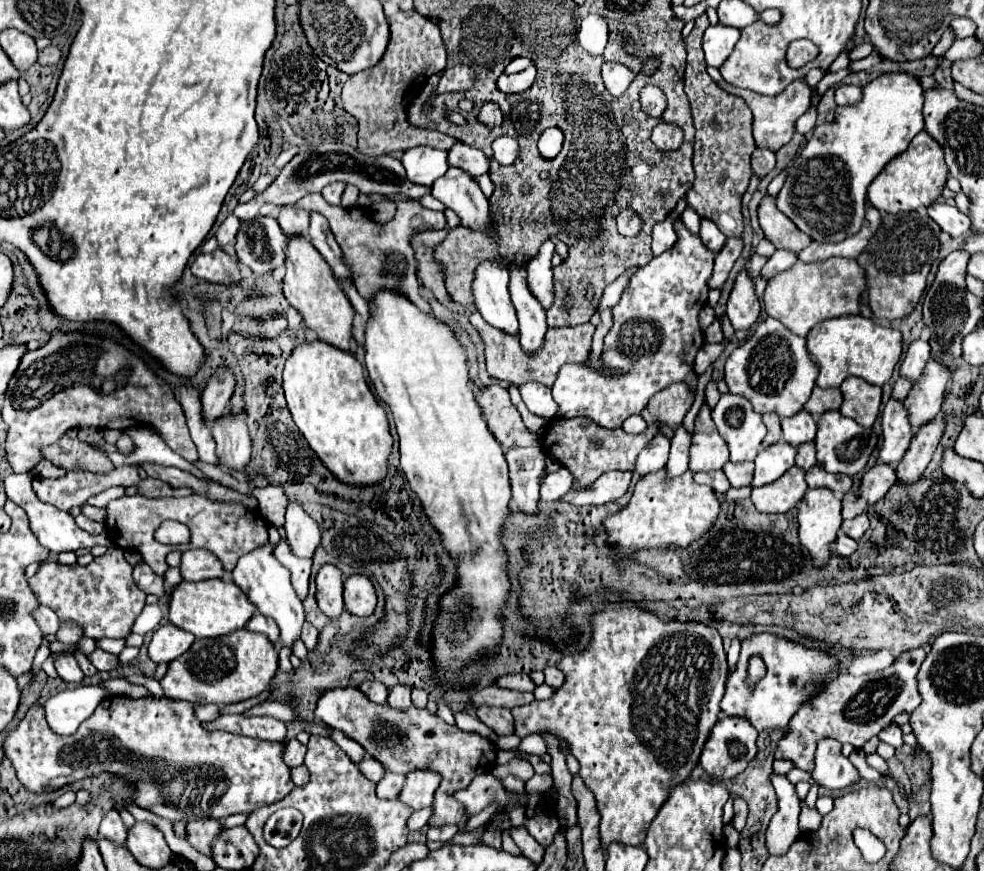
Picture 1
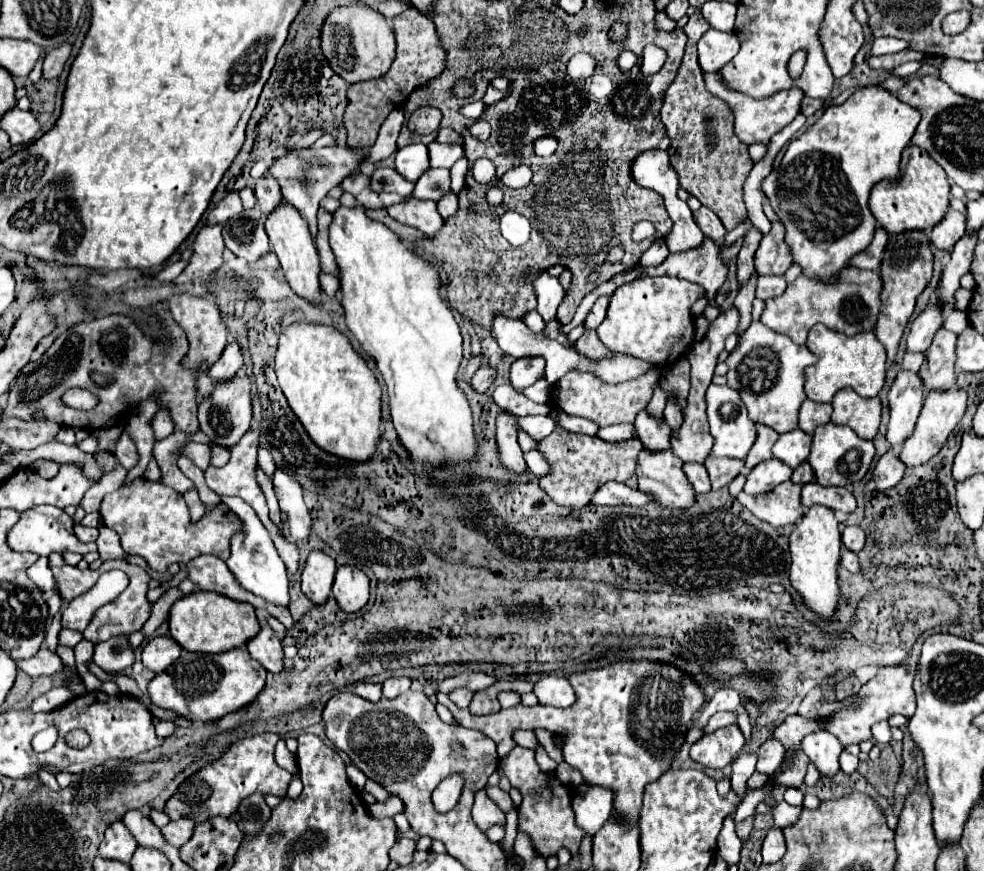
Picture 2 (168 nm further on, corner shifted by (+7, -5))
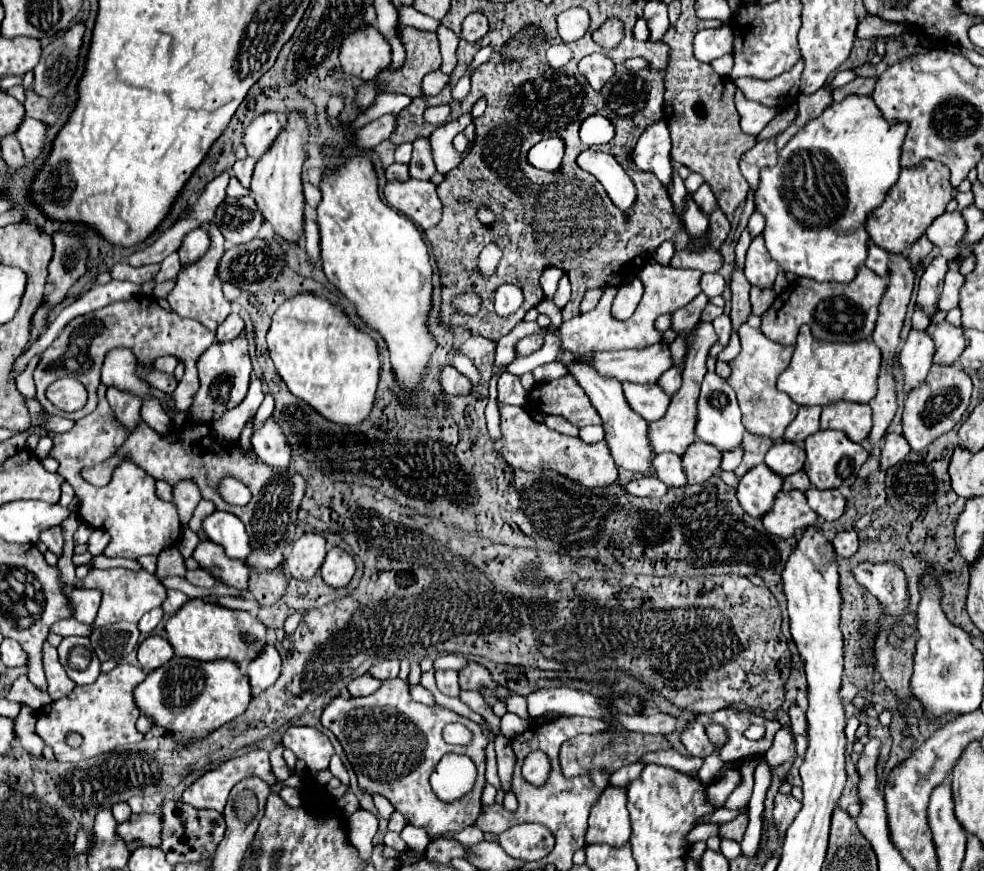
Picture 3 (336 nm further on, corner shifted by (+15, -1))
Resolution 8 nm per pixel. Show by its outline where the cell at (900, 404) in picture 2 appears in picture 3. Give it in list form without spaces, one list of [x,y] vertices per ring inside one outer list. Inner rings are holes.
[[[912,330],[898,356],[898,366],[904,378],[906,394],[908,390],[914,390],[916,386],[920,386],[920,382],[924,382],[932,366],[932,356],[934,356],[934,344],[930,336],[926,332]]]

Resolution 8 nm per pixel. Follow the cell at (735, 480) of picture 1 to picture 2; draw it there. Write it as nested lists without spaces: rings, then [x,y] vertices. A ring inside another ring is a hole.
[[[708,456],[704,460],[704,466],[710,474],[710,482],[712,482],[712,490],[718,490],[722,486],[726,486],[736,474],[742,472],[744,462],[736,460],[736,458],[716,458],[716,456]]]

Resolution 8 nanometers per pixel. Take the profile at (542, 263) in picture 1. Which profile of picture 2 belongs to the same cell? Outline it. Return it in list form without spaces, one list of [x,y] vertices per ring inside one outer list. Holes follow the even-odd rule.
[[[548,272],[536,278],[536,296],[538,296],[538,312],[546,322],[556,320],[556,308],[560,306],[564,292],[558,278],[552,278]]]

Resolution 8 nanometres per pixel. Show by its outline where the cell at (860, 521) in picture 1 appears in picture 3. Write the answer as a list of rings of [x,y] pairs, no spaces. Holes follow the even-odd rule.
[[[850,530],[850,532],[838,532],[836,538],[832,540],[832,544],[834,544],[834,550],[836,550],[838,556],[850,558],[858,550],[858,534],[854,530]]]

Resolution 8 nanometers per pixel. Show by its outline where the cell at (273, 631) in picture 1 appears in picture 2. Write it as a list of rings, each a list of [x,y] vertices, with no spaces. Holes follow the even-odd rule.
[[[262,626],[260,634],[252,638],[246,646],[248,654],[256,658],[270,674],[284,672],[284,654],[282,654],[282,642],[276,636],[276,632],[270,626]]]

